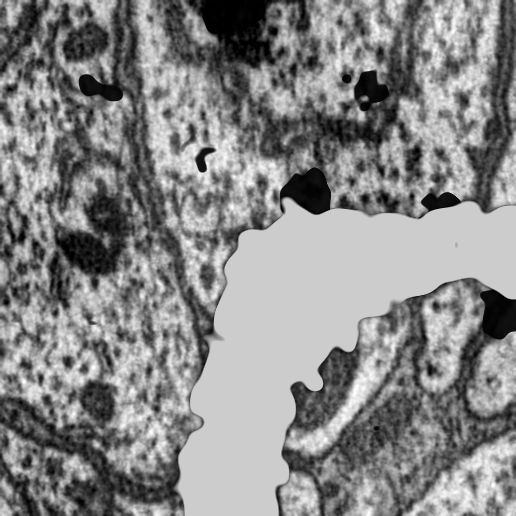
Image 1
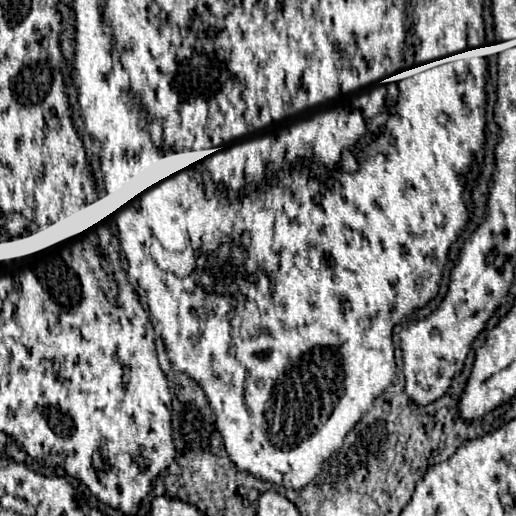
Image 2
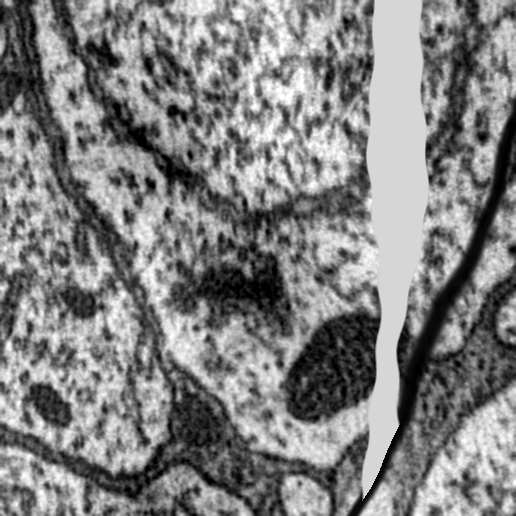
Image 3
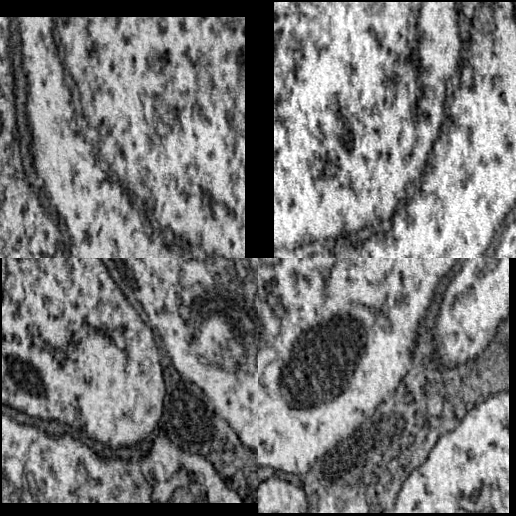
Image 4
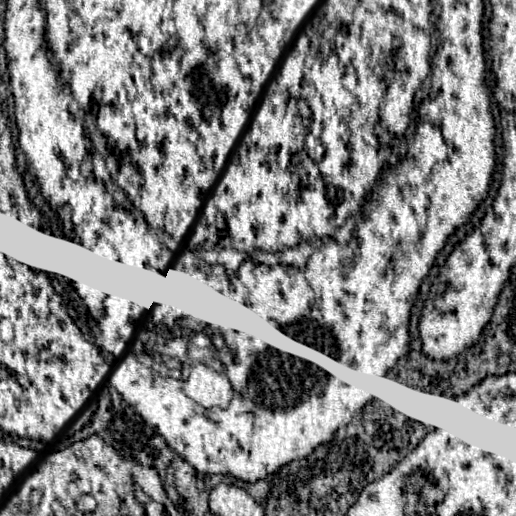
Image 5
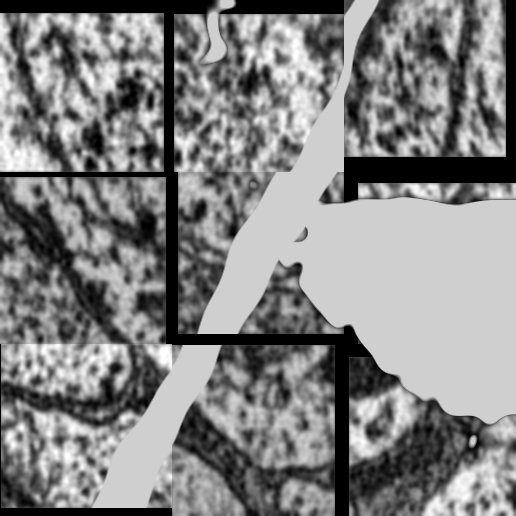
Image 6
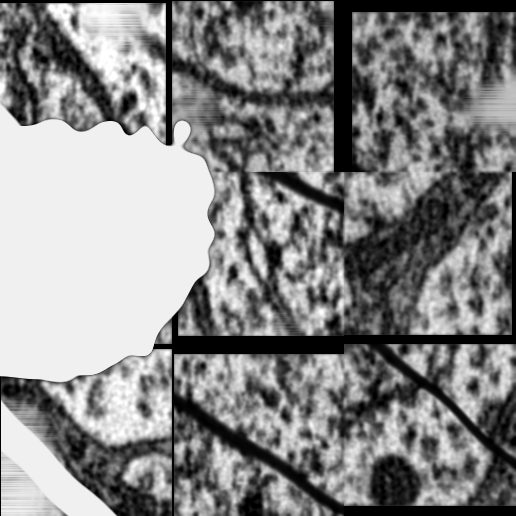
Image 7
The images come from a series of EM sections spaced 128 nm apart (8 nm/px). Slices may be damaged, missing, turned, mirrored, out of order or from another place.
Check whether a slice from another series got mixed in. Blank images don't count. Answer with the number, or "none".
none

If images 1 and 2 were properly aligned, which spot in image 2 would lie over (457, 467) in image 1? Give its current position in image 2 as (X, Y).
(429, 491)

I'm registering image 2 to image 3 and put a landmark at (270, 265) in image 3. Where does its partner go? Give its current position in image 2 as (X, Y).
(264, 274)

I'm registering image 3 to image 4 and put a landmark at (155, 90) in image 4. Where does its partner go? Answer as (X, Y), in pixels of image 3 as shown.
(153, 66)

